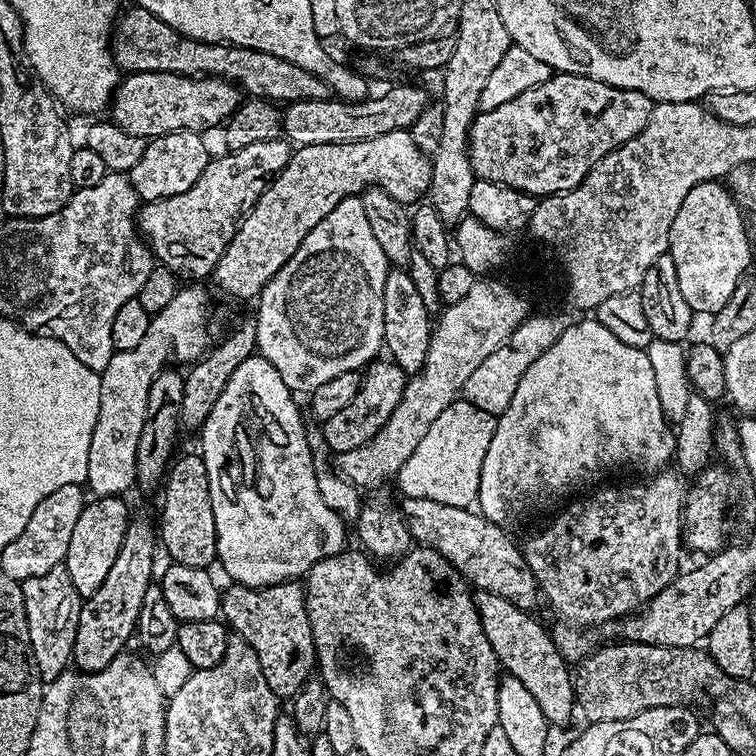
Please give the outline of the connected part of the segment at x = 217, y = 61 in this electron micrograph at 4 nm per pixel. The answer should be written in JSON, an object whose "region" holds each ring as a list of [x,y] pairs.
{"region":[[[129,7],[115,21],[111,45],[115,67],[128,74],[161,72],[183,76],[217,76],[229,80],[249,97],[273,102],[284,100],[285,105],[299,100],[327,100],[333,95],[332,87],[318,78],[311,67],[286,62],[257,48],[243,48],[237,44],[195,40],[183,36],[181,32],[174,30],[174,26],[162,22],[162,18],[150,14],[150,10],[145,8]]]}

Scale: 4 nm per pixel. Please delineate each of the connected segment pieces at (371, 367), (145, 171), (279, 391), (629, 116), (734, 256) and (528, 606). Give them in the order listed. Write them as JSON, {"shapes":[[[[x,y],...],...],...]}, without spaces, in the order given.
{"shapes":[[[[380,358],[367,365],[362,376],[360,393],[356,395],[354,402],[338,410],[334,418],[323,421],[324,437],[333,453],[349,452],[370,442],[370,438],[374,438],[374,434],[378,434],[378,430],[386,426],[390,414],[394,414],[394,406],[398,406],[402,398],[405,383],[406,373],[397,364],[392,363],[391,359]]],[[[175,132],[151,137],[146,150],[142,150],[140,161],[126,173],[141,201],[174,198],[174,194],[186,194],[186,190],[190,190],[190,186],[194,186],[194,182],[202,178],[202,170],[206,170],[210,159],[208,144],[204,139],[198,132]]],[[[259,354],[251,356],[246,358],[246,362],[242,362],[242,366],[238,366],[238,370],[234,370],[230,382],[226,382],[226,390],[222,390],[222,398],[214,402],[214,410],[210,410],[210,418],[206,418],[203,428],[198,433],[198,439],[200,439],[198,452],[204,457],[206,470],[209,472],[210,502],[213,504],[214,526],[217,527],[216,559],[219,566],[224,567],[225,574],[230,578],[229,581],[245,584],[248,588],[265,588],[271,584],[299,581],[307,577],[308,571],[319,560],[336,556],[346,548],[344,544],[344,539],[348,536],[347,530],[344,529],[347,528],[346,521],[337,512],[330,510],[322,494],[318,494],[318,478],[314,474],[310,446],[304,437],[306,420],[300,417],[300,408],[292,404],[292,400],[294,400],[294,394],[286,386],[286,382],[282,382],[282,374],[278,374],[278,370],[274,370],[274,366],[270,366],[270,362],[266,362],[263,356]]],[[[569,72],[553,74],[542,86],[522,90],[518,98],[489,112],[479,111],[468,135],[468,153],[477,177],[505,184],[530,195],[543,198],[555,192],[574,190],[590,174],[590,170],[606,154],[615,152],[630,138],[634,138],[650,122],[654,102],[638,90],[626,90],[598,82],[594,78],[575,76]]],[[[711,180],[702,182],[682,198],[682,206],[674,218],[674,226],[670,226],[667,255],[674,258],[674,270],[678,270],[678,287],[682,290],[682,298],[693,310],[693,313],[708,312],[714,314],[726,306],[730,294],[734,294],[734,286],[749,271],[748,263],[752,260],[753,241],[746,234],[743,225],[744,214],[735,199],[723,183]]],[[[404,496],[398,507],[404,513],[404,521],[408,524],[413,541],[442,554],[473,589],[498,594],[506,598],[506,602],[514,602],[514,606],[523,612],[532,612],[542,604],[540,584],[534,570],[530,570],[521,545],[512,541],[507,527],[490,522],[471,507],[443,505],[430,498]]]]}

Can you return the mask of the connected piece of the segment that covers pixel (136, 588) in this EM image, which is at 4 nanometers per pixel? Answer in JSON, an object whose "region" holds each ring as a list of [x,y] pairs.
{"region":[[[133,515],[122,538],[122,550],[118,550],[110,574],[106,574],[106,582],[102,582],[102,586],[81,603],[78,634],[74,634],[72,651],[72,664],[79,671],[102,670],[129,647],[128,639],[131,641],[136,631],[138,610],[142,610],[142,598],[154,583],[152,563],[156,560],[156,550],[158,552],[158,528],[153,517],[151,520],[148,516]]]}

